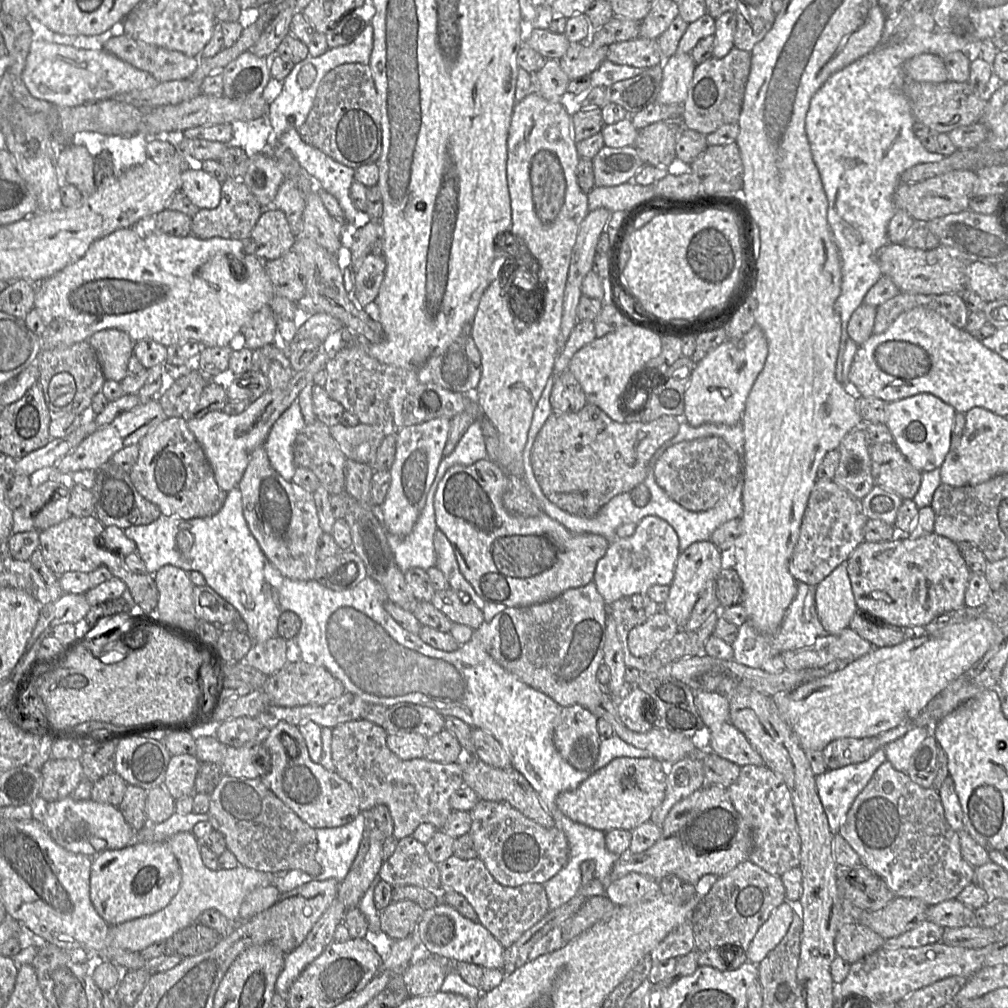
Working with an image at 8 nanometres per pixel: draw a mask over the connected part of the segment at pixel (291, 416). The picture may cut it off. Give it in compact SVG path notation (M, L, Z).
M296 400L277 419L264 442L271 466L289 482L292 481L297 468L294 463L293 445L305 425Z

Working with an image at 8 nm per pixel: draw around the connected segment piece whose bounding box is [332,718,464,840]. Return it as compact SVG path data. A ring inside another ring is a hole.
M366 719L352 720L332 729L332 760L335 772L354 789L362 813L377 805L386 805L391 813L394 825L393 836L401 840L411 836L421 824L432 824L441 830L452 812L451 795L464 785L462 764L460 762L441 764L426 758L403 760L387 746L388 733Z

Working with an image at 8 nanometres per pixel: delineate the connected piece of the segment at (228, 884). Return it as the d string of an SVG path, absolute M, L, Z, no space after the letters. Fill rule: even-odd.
M179 832L170 837L166 842L176 857L181 869L182 878L179 890L168 905L159 911L150 915L134 918L120 924L110 925L108 933L112 934L112 945L115 945L118 948L132 952L140 952L147 946L158 941L165 941L177 931L197 922L199 915L207 909L217 910L231 922L240 920L239 910L245 896L257 887L274 885L274 873L257 871L242 865L238 865L232 869L218 868L217 870L211 870L207 868L203 864L200 855L201 841L199 841L192 832Z

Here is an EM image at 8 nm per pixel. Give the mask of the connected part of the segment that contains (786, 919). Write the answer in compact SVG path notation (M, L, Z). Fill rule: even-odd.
M785 901L779 905L767 921L758 929L747 951L747 960L758 965L786 935L793 920L792 903Z

